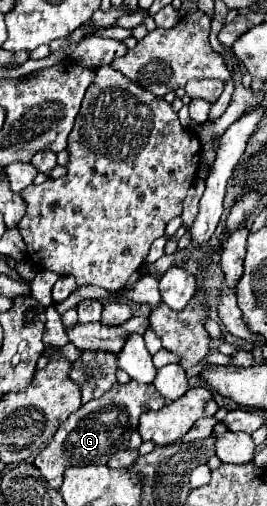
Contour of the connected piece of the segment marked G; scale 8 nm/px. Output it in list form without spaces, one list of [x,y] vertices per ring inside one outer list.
[[[130,380],[128,384],[114,384],[112,390],[108,390],[102,398],[90,400],[58,426],[52,442],[34,458],[34,466],[42,472],[46,482],[58,490],[58,486],[62,486],[62,474],[66,468],[106,464],[110,454],[126,448],[130,434],[138,428],[140,414],[160,410],[164,404],[162,394],[158,394],[152,384],[140,384],[136,380]]]

